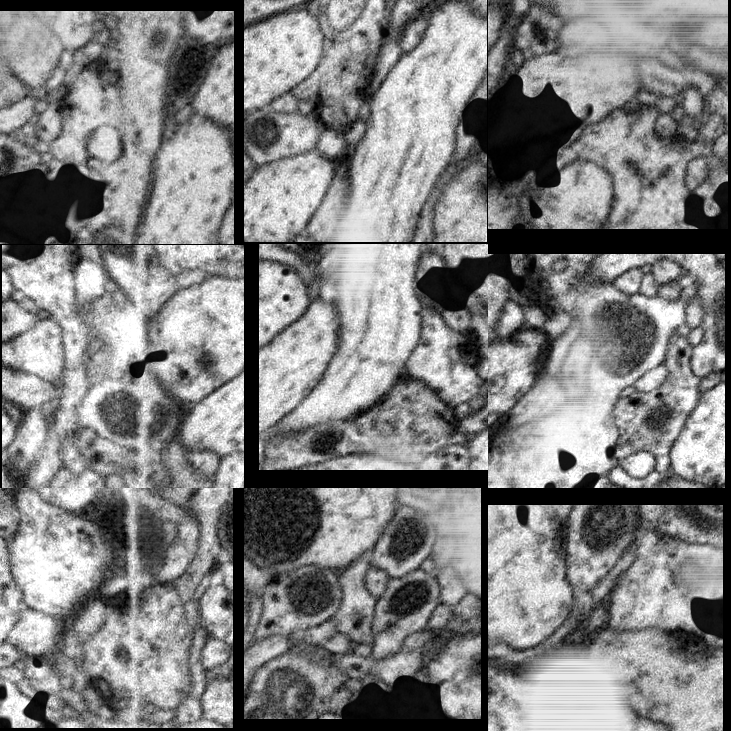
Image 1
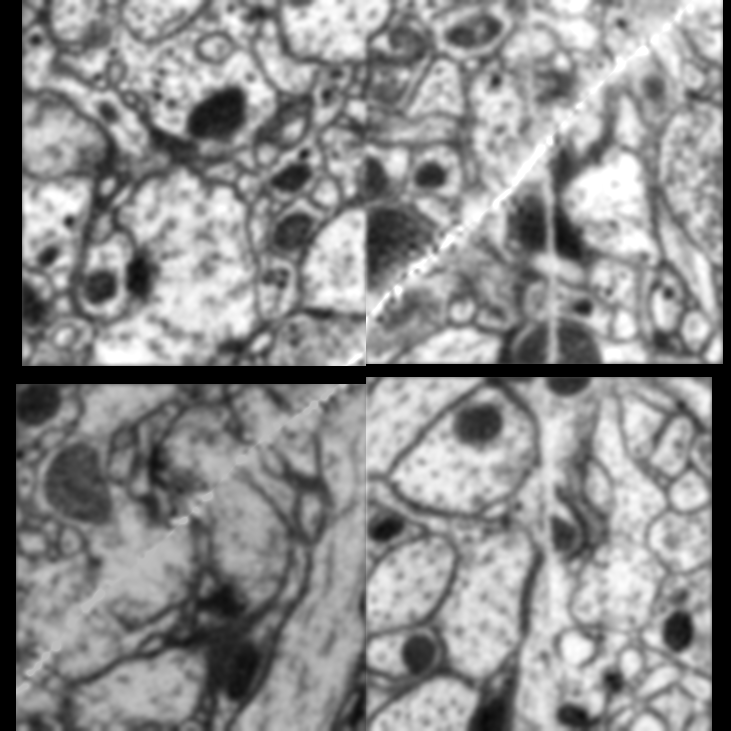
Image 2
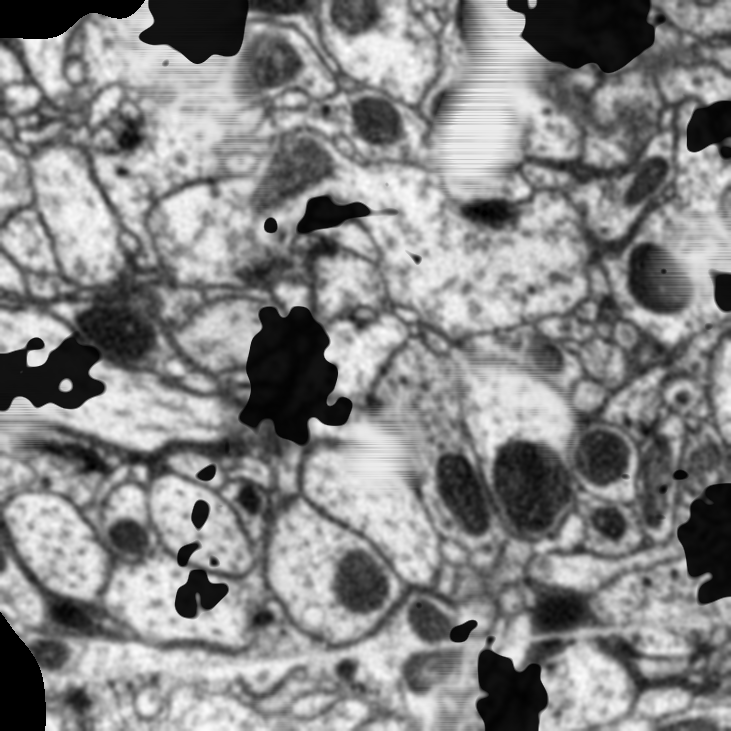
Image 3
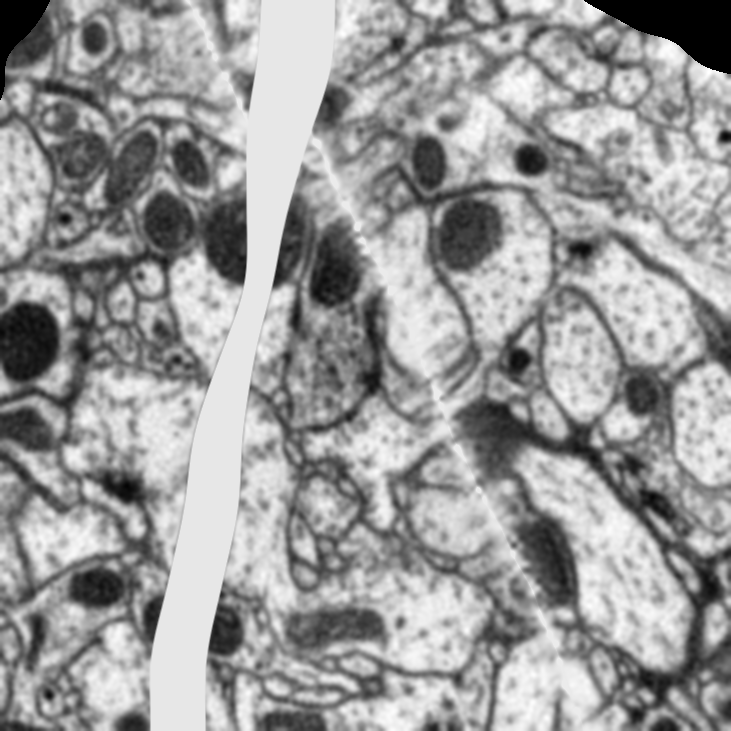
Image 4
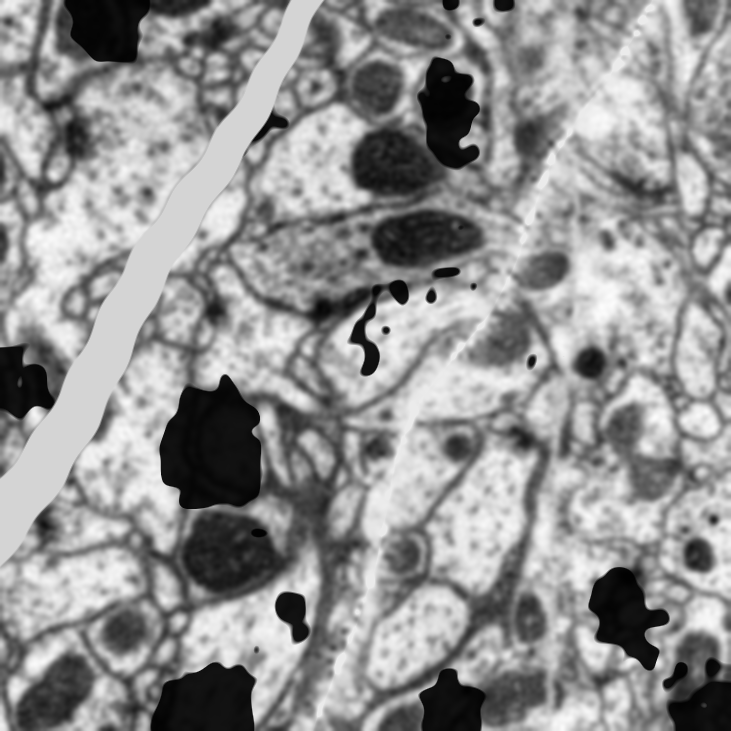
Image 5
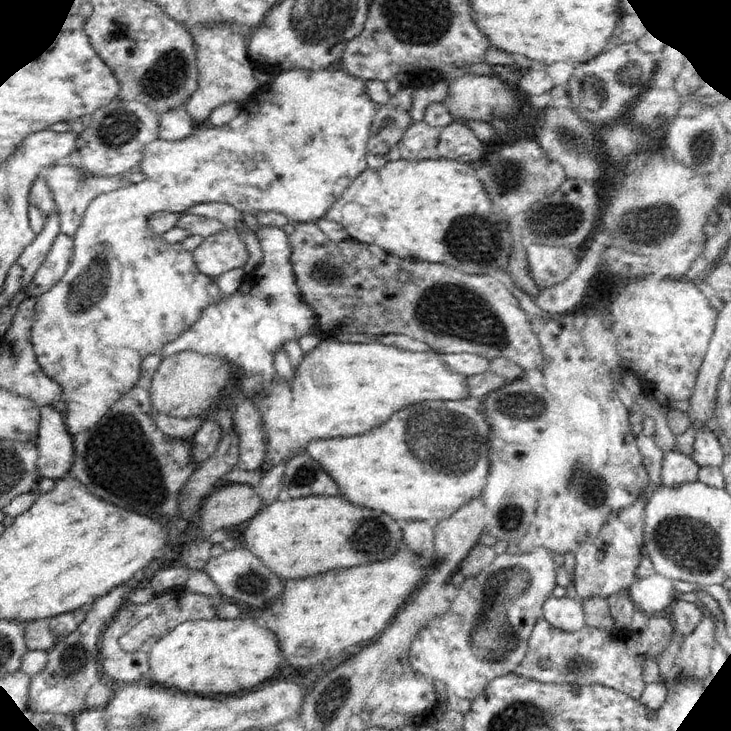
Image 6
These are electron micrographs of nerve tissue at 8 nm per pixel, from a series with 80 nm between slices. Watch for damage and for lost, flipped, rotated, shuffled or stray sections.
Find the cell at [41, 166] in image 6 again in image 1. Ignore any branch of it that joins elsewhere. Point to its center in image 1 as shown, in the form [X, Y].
[651, 196]

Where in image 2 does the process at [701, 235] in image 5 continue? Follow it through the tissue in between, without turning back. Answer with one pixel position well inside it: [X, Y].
[697, 330]

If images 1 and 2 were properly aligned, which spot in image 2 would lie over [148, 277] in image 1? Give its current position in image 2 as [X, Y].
[539, 505]

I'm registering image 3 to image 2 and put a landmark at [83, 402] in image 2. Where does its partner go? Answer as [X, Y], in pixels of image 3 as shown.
[382, 168]

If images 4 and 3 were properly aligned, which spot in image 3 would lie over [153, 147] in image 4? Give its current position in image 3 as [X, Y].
[646, 513]

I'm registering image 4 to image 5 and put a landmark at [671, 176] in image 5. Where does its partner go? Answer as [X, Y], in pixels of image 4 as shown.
[402, 10]

